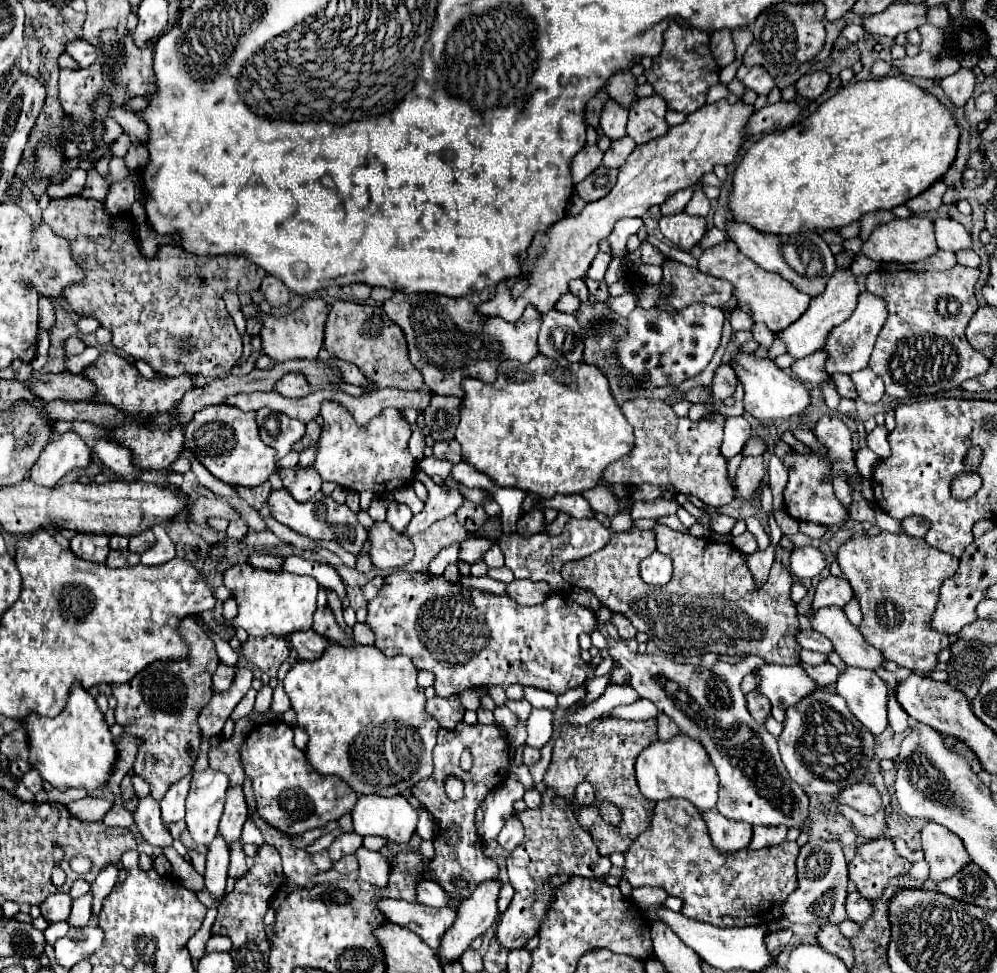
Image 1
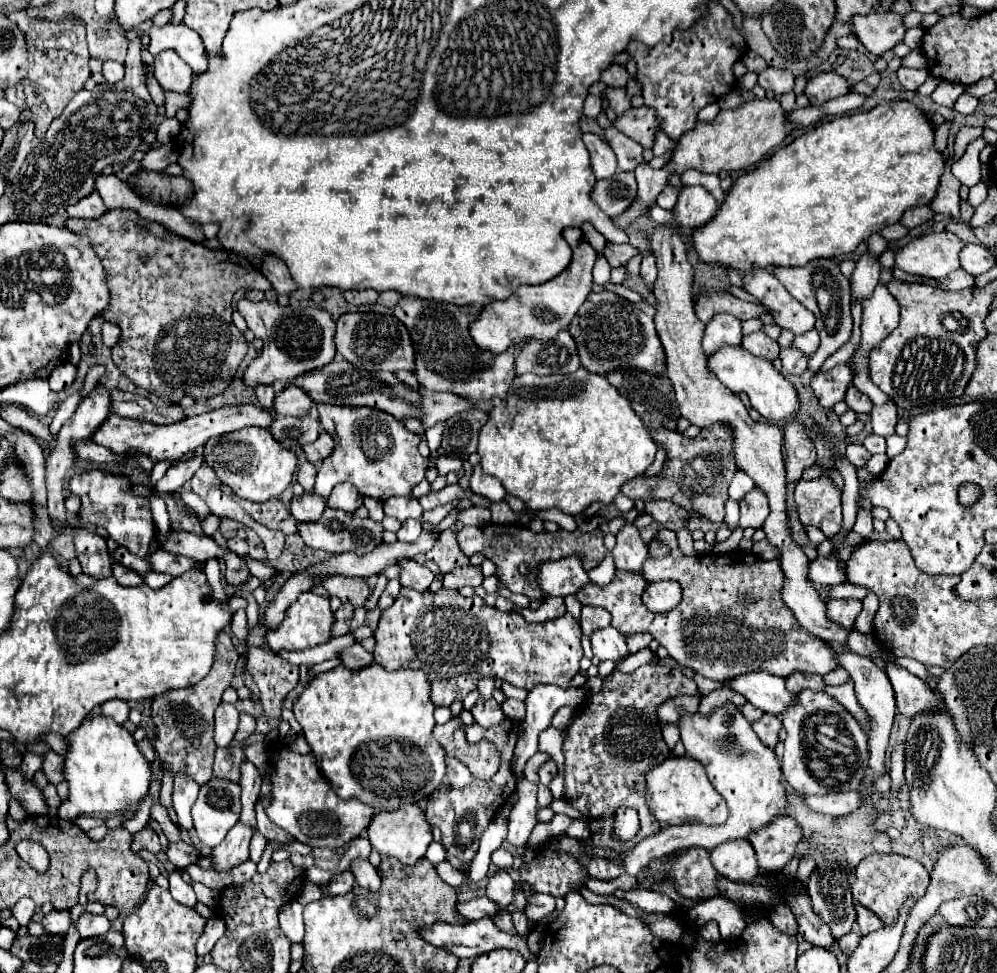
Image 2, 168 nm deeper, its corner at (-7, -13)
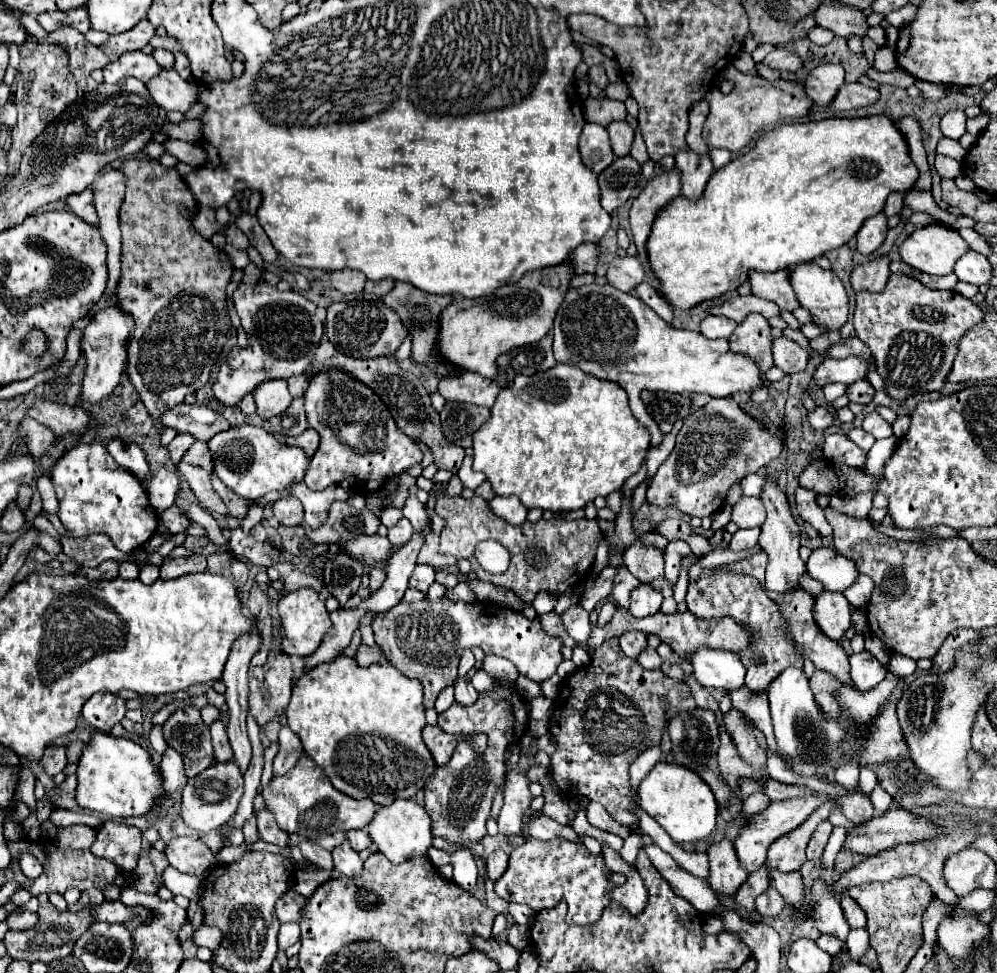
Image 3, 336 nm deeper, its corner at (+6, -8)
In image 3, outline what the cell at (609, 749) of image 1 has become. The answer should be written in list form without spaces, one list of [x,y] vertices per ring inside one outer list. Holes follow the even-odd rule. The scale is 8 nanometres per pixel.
[[[617,638],[605,640],[593,650],[587,666],[577,668],[561,682],[555,698],[549,720],[555,754],[549,768],[561,796],[569,802],[599,802],[615,822],[637,830],[639,820],[633,814],[629,766],[643,750],[661,742],[665,714],[679,714],[691,708],[695,708],[695,700],[685,682],[665,676],[659,668],[643,670],[619,650]]]

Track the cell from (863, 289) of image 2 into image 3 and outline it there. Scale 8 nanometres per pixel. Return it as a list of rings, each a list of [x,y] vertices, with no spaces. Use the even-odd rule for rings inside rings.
[[[883,214],[869,218],[857,232],[857,252],[869,256],[883,244],[885,234],[887,234],[887,218]]]

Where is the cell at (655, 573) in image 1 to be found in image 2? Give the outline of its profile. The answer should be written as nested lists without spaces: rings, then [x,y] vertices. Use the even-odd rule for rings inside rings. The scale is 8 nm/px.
[[[656,581],[648,583],[642,593],[642,603],[652,613],[666,613],[674,609],[682,599],[682,589],[674,581]]]

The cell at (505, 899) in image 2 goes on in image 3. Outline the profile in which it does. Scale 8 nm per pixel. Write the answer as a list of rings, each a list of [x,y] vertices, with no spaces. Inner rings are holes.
[[[495,850],[493,854],[487,856],[487,862],[485,862],[487,864],[487,878],[491,882],[495,882],[499,876],[503,876],[503,872],[507,868],[507,860],[509,860],[509,856],[503,850]]]

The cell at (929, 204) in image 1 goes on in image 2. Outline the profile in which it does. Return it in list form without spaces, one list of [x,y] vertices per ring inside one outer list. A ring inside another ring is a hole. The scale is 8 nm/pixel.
[[[950,169],[944,171],[942,179],[940,179],[940,187],[938,187],[938,195],[934,197],[934,201],[930,203],[930,207],[936,213],[946,213],[950,217],[960,217],[960,181],[952,175]]]

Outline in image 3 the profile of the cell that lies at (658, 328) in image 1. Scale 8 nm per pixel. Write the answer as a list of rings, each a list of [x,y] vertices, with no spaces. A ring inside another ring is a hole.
[[[707,316],[701,326],[699,326],[699,332],[705,336],[705,338],[729,338],[731,332],[735,330],[735,322],[727,316]]]

